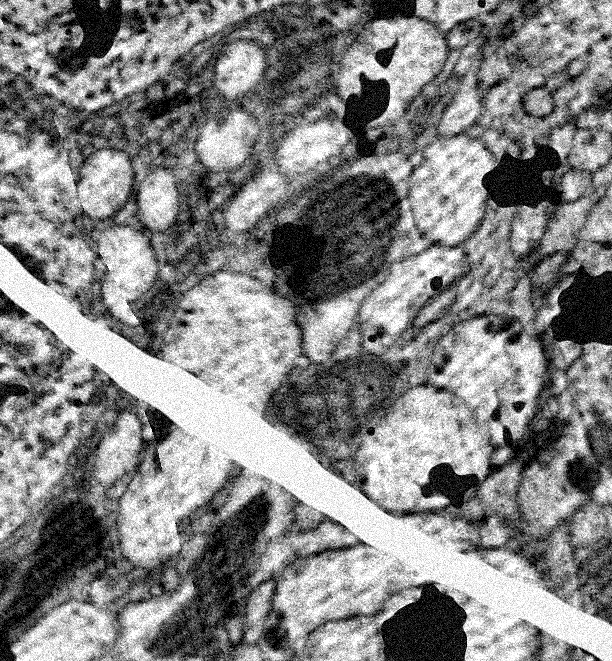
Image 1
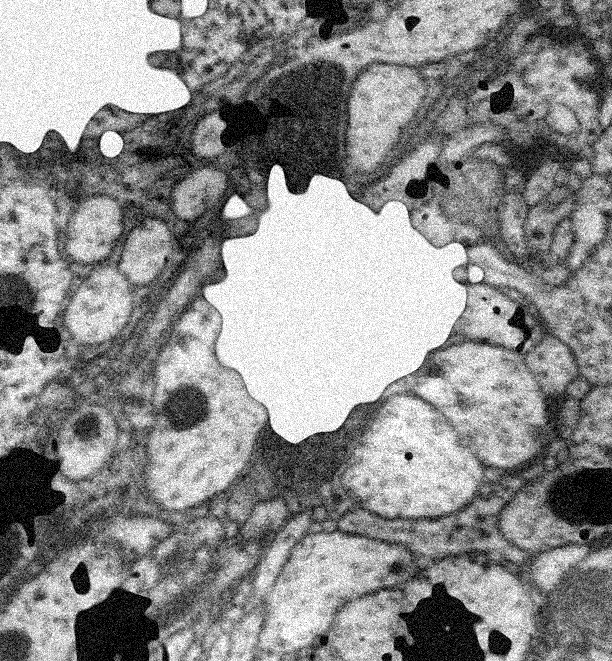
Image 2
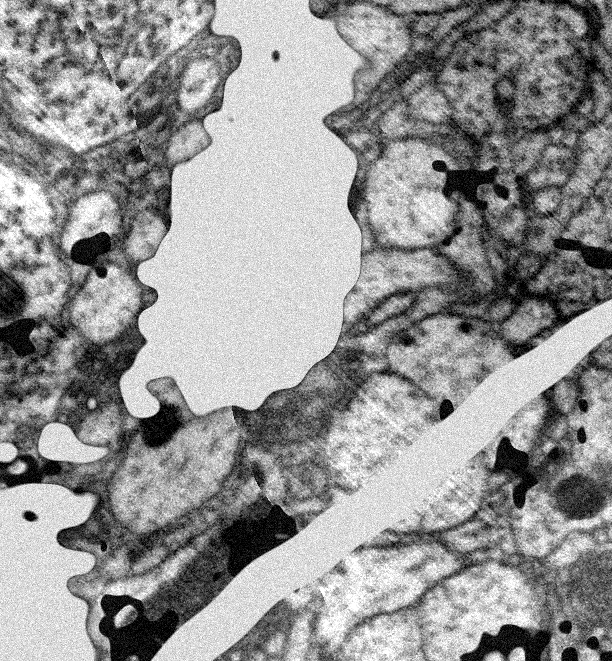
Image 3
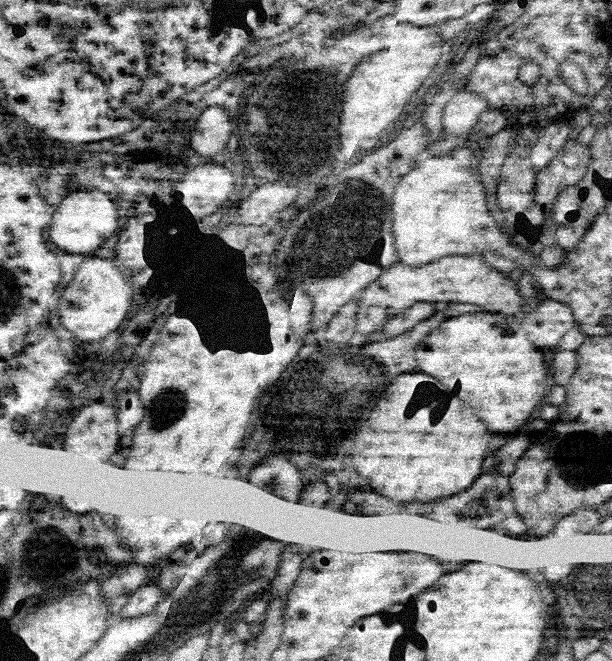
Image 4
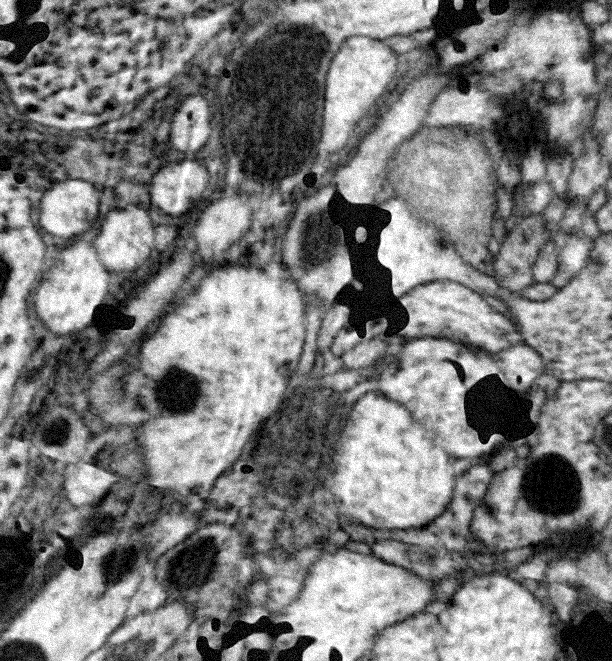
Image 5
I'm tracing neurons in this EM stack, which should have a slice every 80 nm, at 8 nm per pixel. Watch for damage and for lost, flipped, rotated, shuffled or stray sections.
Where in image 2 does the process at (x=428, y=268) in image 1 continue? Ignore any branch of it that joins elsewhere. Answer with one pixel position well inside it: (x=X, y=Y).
(x=478, y=311)

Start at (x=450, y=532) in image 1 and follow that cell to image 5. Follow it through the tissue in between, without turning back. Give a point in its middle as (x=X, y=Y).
(x=354, y=593)

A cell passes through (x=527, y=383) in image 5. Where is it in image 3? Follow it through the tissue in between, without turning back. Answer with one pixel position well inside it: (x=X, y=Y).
(x=536, y=314)

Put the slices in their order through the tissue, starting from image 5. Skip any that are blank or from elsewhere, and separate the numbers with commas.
5, 2, 4, 3, 1

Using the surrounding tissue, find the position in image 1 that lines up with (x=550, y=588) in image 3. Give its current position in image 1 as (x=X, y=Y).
(x=562, y=578)

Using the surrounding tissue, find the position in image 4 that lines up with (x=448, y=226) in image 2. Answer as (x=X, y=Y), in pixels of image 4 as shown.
(x=447, y=194)

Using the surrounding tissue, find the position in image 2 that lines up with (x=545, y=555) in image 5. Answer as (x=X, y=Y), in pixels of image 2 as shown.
(x=565, y=552)

